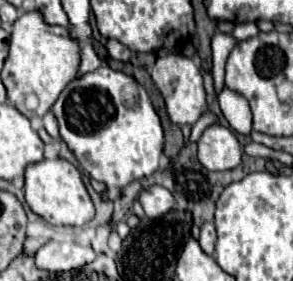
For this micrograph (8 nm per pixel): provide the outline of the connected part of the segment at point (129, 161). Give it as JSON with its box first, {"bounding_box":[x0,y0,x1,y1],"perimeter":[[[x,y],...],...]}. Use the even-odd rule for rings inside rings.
{"bounding_box":[53,64,164,188],"perimeter":[[[101,64],[95,72],[89,72],[69,82],[67,90],[63,90],[63,94],[57,98],[53,106],[53,114],[59,120],[61,138],[73,150],[83,170],[91,178],[107,184],[107,188],[125,188],[131,182],[143,180],[151,176],[155,170],[159,170],[161,154],[163,154],[164,131],[145,88],[139,86],[135,78],[111,70],[107,64]]]}

